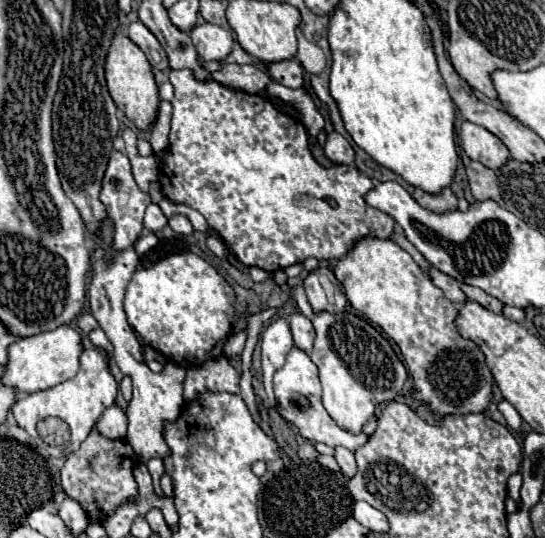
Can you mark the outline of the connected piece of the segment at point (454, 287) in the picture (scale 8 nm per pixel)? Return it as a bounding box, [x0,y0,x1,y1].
[426,267,466,303]

